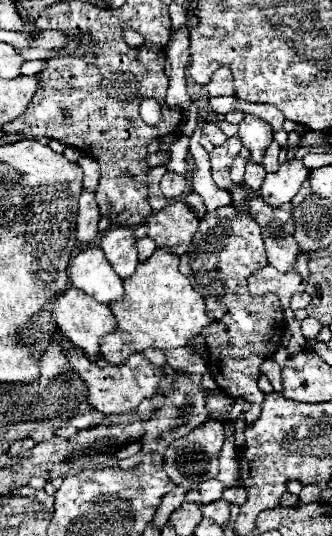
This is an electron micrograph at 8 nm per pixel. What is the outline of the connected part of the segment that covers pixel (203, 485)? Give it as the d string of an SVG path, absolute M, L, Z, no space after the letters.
M204 480L198 484L198 492L202 496L202 504L210 504L214 500L222 498L222 490L224 486L218 480Z

